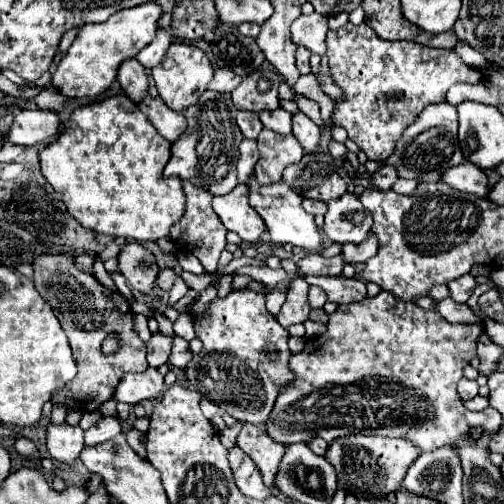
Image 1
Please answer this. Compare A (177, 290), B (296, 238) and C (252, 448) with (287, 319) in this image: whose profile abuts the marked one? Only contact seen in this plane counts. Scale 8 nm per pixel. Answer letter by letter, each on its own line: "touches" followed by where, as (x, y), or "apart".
A: apart
B: apart
C: apart

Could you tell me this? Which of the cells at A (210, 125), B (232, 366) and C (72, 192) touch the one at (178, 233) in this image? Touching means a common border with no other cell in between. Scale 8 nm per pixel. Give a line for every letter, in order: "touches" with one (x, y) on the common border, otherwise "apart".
A: touches (200, 187)
B: apart
C: touches (182, 209)

